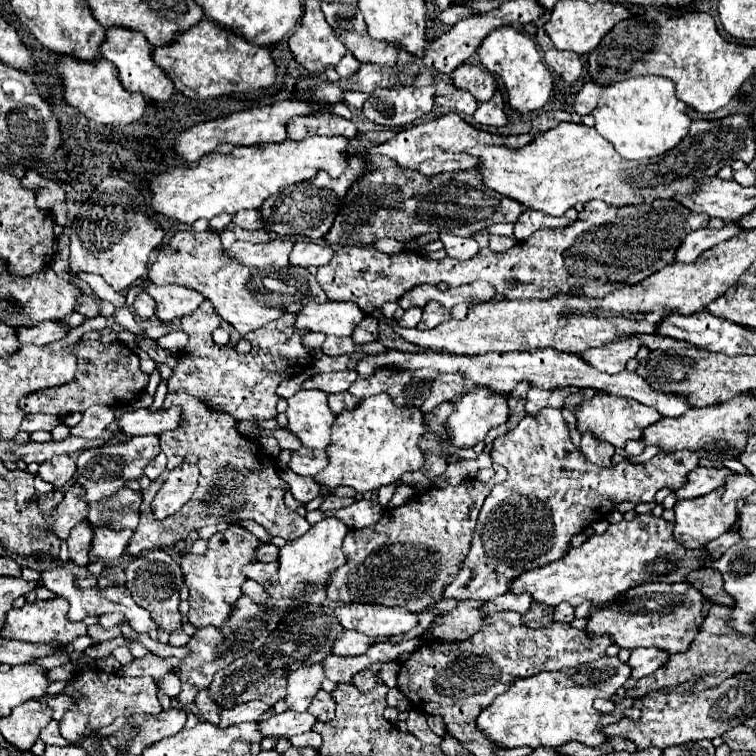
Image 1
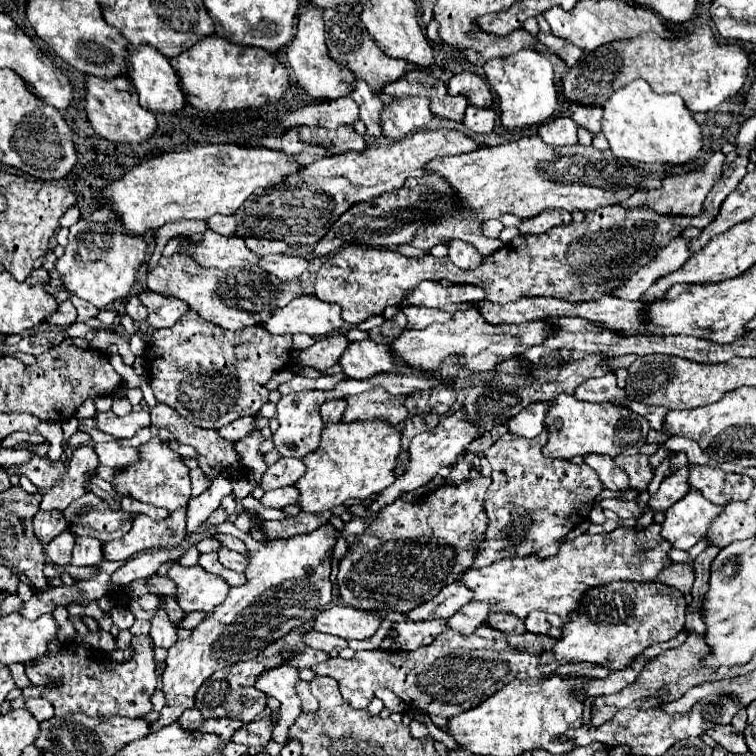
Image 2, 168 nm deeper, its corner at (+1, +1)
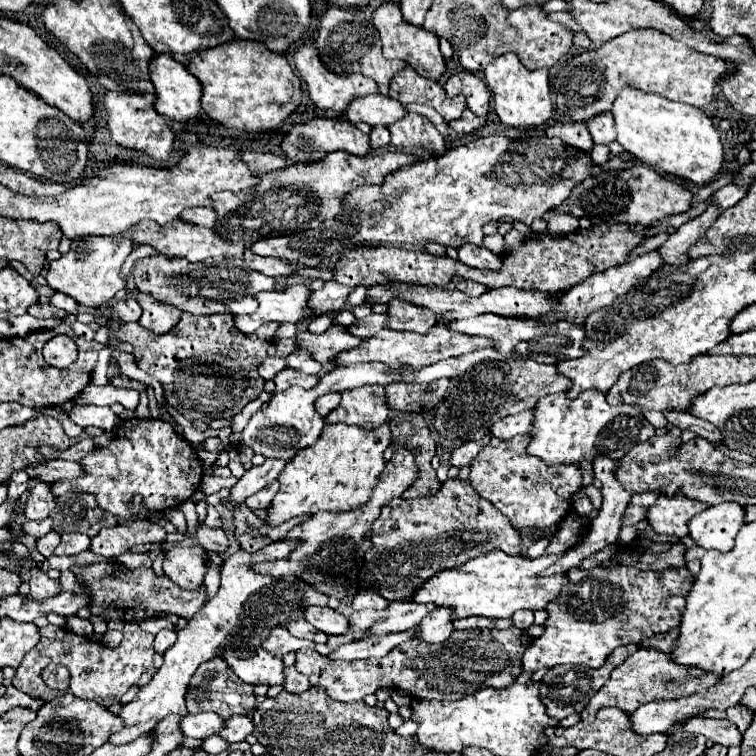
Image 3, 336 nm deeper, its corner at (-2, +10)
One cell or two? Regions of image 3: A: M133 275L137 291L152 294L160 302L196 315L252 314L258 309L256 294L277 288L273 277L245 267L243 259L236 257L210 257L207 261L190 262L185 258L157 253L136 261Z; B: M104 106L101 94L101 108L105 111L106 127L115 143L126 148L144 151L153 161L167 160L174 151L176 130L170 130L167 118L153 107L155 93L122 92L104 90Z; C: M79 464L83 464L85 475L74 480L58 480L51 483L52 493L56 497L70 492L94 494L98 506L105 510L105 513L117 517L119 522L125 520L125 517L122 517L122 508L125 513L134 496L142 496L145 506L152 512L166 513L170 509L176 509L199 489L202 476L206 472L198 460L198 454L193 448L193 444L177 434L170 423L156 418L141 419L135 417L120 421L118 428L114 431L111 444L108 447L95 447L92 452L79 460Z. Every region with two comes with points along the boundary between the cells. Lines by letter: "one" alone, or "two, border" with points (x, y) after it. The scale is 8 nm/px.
A: one
B: one
C: one

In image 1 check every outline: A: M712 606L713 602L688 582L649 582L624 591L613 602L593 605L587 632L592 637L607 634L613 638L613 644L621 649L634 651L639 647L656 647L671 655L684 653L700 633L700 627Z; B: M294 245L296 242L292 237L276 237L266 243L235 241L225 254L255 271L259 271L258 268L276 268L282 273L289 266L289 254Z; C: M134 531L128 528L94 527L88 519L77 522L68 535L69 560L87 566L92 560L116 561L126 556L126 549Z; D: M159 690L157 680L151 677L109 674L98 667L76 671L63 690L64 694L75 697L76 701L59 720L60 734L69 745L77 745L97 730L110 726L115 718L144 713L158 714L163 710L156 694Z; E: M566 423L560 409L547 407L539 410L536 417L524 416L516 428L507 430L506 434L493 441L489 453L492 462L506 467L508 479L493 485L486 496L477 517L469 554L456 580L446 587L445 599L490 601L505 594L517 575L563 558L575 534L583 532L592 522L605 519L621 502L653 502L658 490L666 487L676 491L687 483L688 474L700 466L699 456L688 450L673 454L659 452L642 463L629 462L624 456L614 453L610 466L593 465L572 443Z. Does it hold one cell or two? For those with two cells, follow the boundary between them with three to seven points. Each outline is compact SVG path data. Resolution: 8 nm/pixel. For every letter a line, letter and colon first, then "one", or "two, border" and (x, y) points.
A: one
B: one
C: two, border (97, 528), (92, 534), (92, 541), (88, 547), (88, 555), (92, 559)
D: one
E: one

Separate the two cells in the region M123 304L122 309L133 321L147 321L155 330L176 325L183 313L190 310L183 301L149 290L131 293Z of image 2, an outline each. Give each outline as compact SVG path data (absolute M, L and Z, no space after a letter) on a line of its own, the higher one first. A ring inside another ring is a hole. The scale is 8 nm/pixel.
M149 290L136 293L139 301L147 308L147 323L155 329L170 328L176 325L183 313L190 310L189 305L174 297L165 297Z
M133 292L128 296L128 298L123 301L122 309L125 311L133 321L146 321L147 320L147 308L142 305L142 302L136 296L136 293Z

